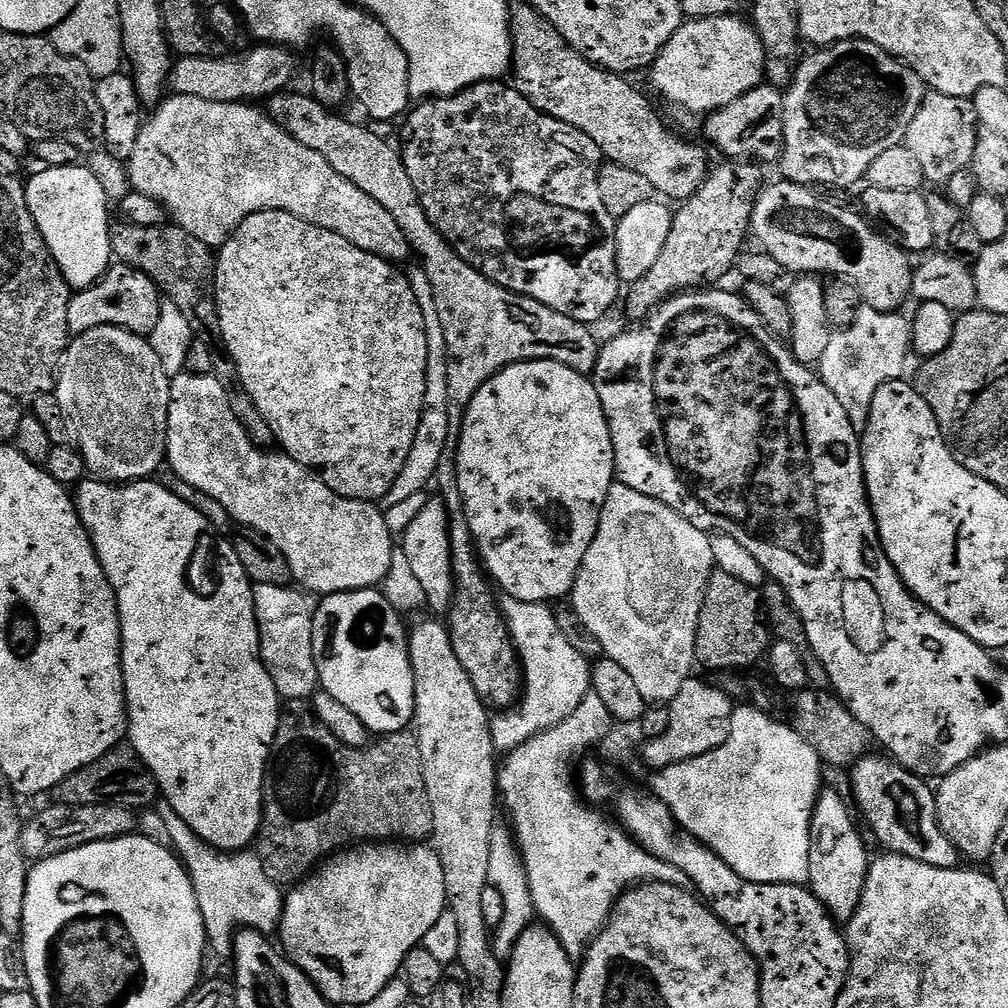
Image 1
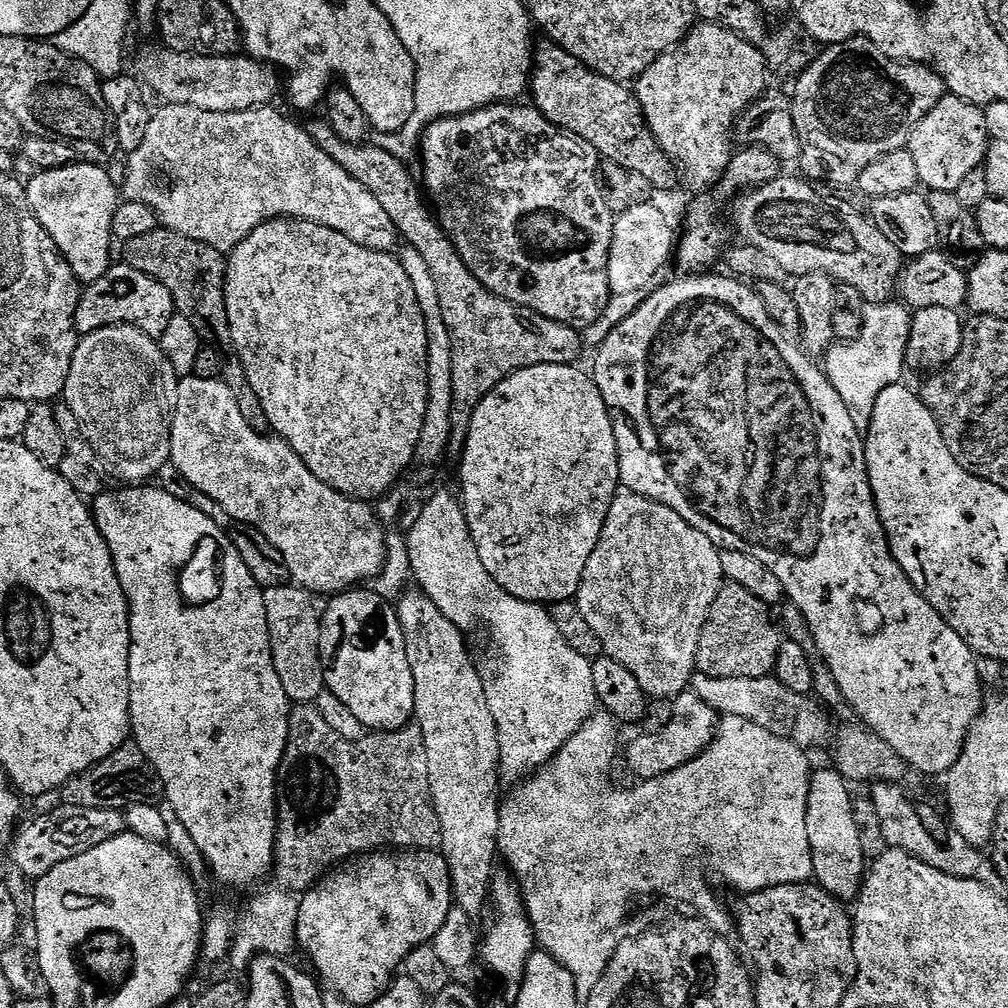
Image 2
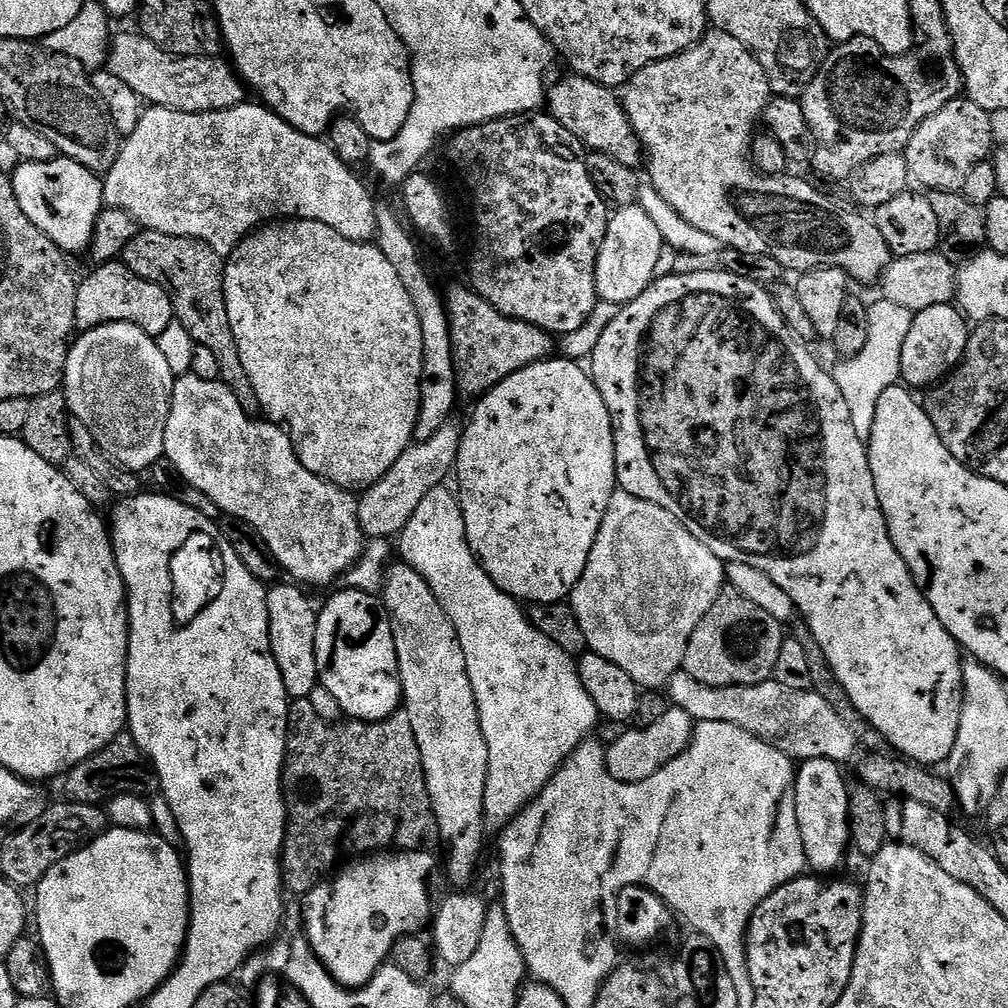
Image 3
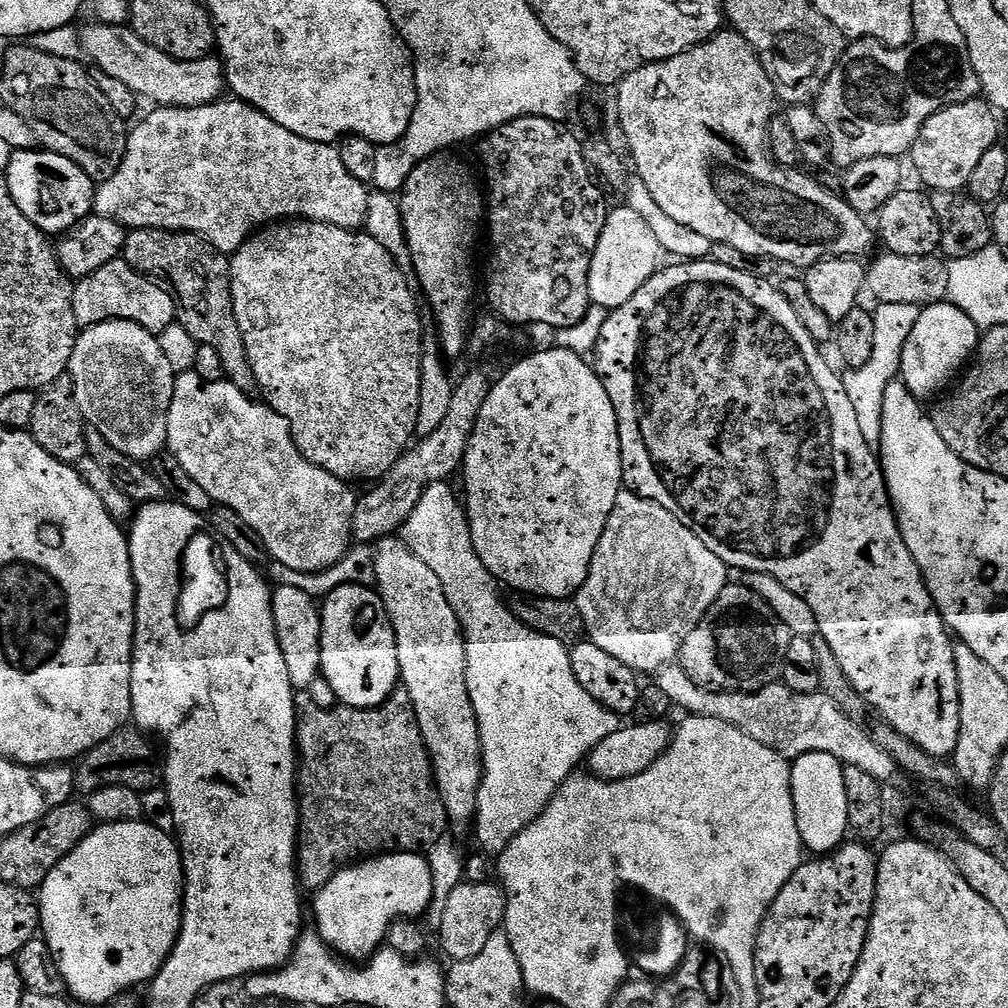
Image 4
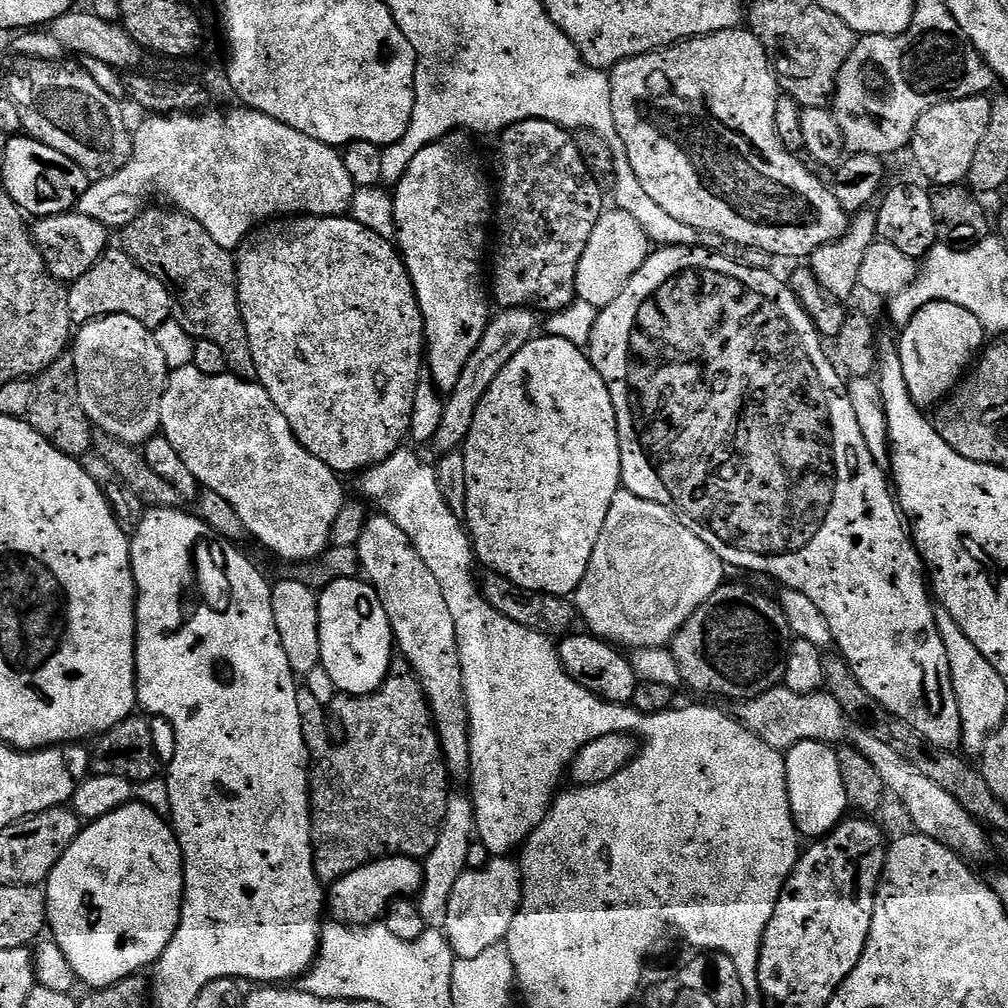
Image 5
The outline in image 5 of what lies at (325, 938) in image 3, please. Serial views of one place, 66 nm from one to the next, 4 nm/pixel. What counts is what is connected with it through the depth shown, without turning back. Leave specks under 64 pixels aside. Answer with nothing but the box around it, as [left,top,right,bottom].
[326,856,424,926]

